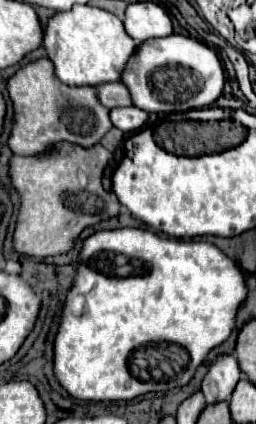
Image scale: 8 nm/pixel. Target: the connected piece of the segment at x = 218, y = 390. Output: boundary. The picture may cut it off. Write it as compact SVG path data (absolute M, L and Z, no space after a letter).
M218 356L206 378L202 380L202 392L206 396L208 404L216 402L228 402L236 384L240 382L240 366L234 356Z

